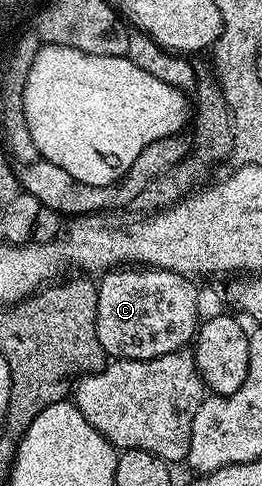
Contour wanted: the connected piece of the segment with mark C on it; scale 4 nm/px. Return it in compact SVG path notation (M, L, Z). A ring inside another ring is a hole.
M117 267L96 282L95 331L106 358L146 361L186 348L199 328L197 289L183 273L152 267Z

